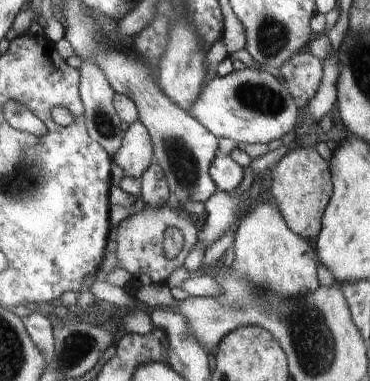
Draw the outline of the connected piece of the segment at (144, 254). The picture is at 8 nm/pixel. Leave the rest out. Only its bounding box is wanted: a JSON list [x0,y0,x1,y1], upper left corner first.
[117,204,197,289]

